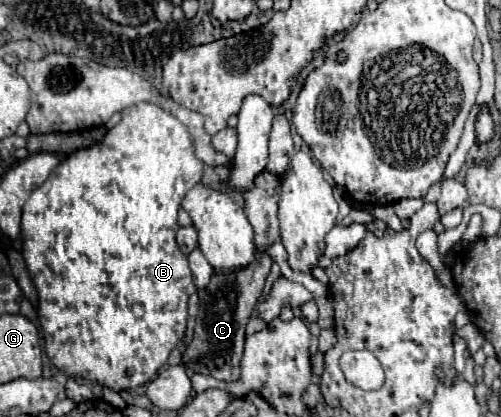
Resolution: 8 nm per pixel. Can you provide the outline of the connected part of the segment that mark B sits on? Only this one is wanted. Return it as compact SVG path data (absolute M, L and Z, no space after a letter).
M137 103L127 107L121 113L121 121L103 137L103 141L95 143L93 147L73 151L65 161L61 161L53 169L49 179L31 193L31 197L23 207L23 219L21 219L23 257L27 263L29 275L39 291L39 323L43 327L45 351L51 363L59 371L63 371L69 377L95 381L113 391L123 391L123 389L135 389L139 385L149 383L157 375L159 367L165 365L171 349L183 339L183 333L187 329L187 301L193 293L197 293L187 255L177 247L175 233L179 229L177 211L181 207L181 201L187 195L187 191L201 181L201 177L203 177L203 163L195 155L195 145L193 145L193 137L189 135L189 129L159 105Z

